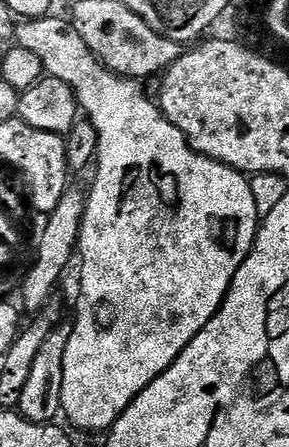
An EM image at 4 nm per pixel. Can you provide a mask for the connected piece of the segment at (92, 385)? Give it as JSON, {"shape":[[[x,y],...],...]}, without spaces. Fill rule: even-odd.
{"shape":[[[54,16],[25,20],[16,27],[16,45],[27,48],[39,56],[43,64],[45,74],[63,80],[74,90],[77,97],[78,107],[83,111],[84,117],[95,128],[97,133],[97,156],[95,159],[95,171],[93,188],[89,188],[85,203],[85,215],[81,221],[81,237],[79,239],[79,262],[81,258],[81,295],[77,298],[77,318],[72,319],[73,335],[67,340],[67,353],[63,355],[63,392],[61,393],[61,414],[73,426],[81,430],[108,431],[119,420],[119,416],[147,388],[157,379],[163,371],[171,368],[173,361],[184,352],[187,344],[203,332],[203,328],[217,315],[227,292],[233,283],[235,272],[243,264],[243,260],[253,251],[253,242],[257,238],[259,219],[255,208],[255,196],[251,196],[251,184],[249,178],[240,170],[233,170],[227,164],[216,162],[205,154],[199,154],[192,144],[171,120],[161,111],[156,101],[148,98],[144,92],[142,83],[132,78],[123,78],[120,74],[114,74],[108,70],[95,57],[91,48],[83,44],[83,36],[75,32],[72,24],[65,26],[65,42],[61,42],[61,22]]]}

